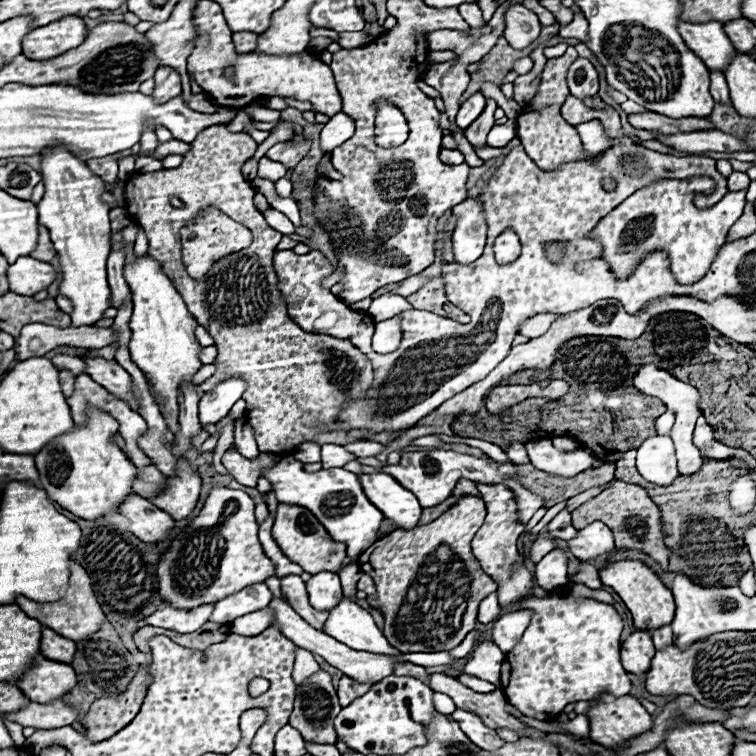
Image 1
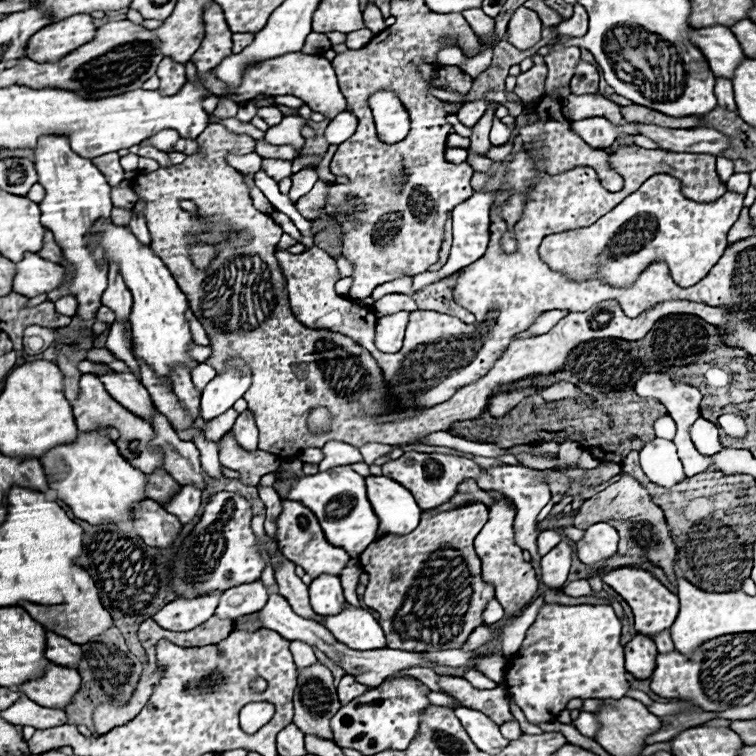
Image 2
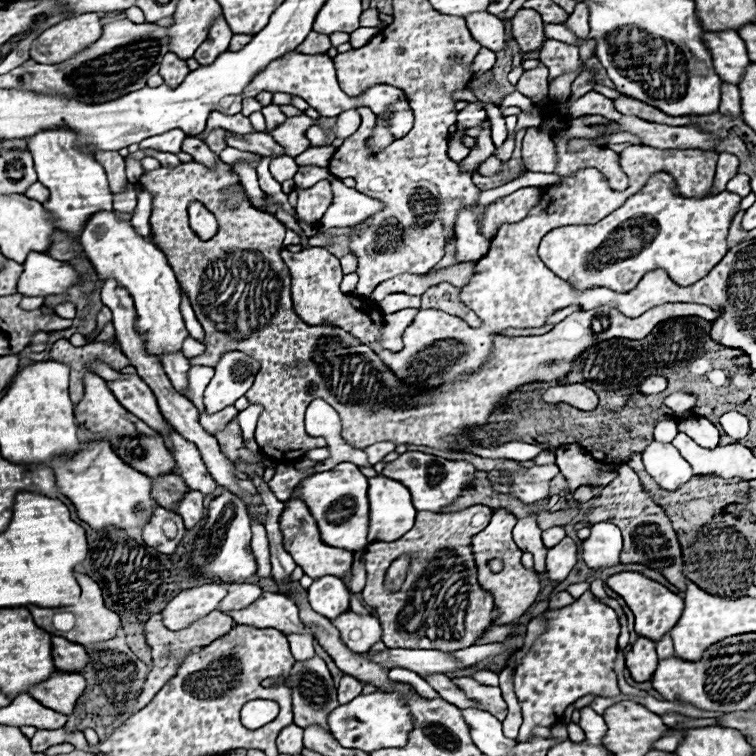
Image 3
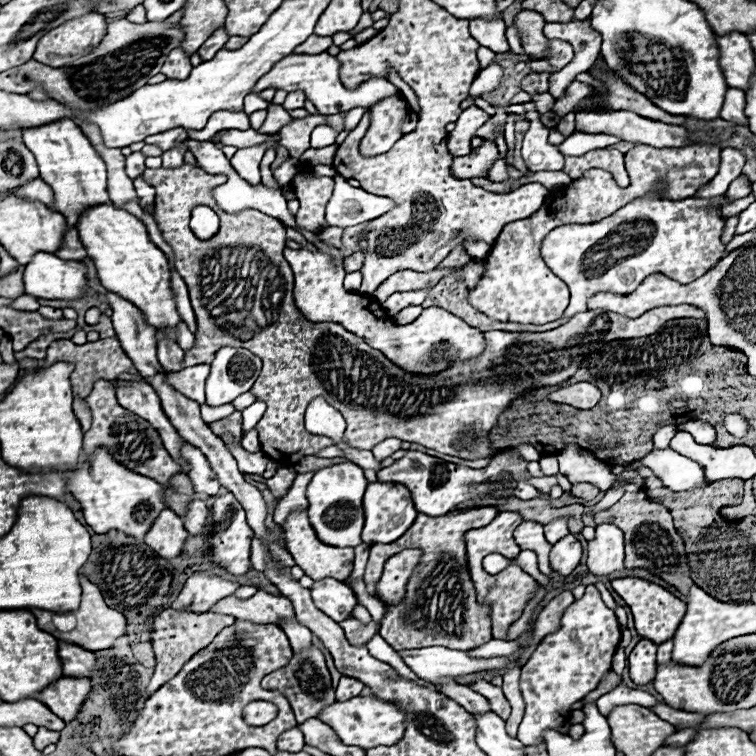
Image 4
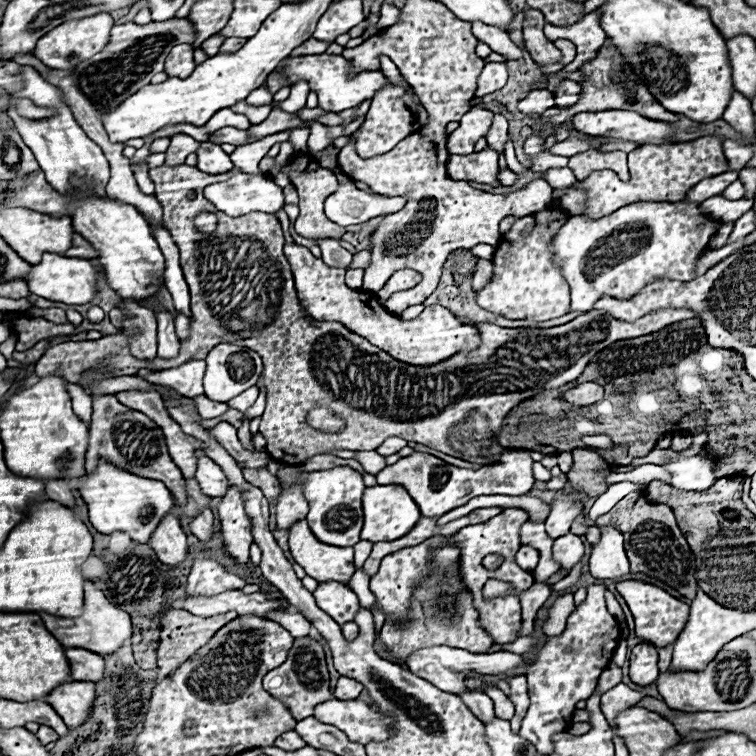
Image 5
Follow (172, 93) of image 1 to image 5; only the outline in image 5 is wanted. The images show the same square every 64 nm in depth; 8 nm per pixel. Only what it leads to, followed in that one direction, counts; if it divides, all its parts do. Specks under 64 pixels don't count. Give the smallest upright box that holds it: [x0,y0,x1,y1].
[164,44,194,78]

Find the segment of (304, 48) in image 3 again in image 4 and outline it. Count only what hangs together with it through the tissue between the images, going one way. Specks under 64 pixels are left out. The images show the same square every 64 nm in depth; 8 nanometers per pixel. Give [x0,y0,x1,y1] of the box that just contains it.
[294,34,332,54]

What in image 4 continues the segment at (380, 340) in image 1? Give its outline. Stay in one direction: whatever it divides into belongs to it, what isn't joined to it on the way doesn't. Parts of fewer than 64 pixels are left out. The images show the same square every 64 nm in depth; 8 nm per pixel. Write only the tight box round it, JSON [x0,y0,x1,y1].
[392,306,422,326]

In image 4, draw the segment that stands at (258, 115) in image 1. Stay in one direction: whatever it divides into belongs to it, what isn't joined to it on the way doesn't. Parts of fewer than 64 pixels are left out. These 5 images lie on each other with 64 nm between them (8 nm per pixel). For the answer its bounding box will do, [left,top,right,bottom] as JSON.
[258,104,292,134]

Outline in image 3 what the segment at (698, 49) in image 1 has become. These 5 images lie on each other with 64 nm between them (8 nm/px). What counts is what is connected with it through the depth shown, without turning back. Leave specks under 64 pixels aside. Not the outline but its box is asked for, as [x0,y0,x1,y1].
[702,30,750,84]

